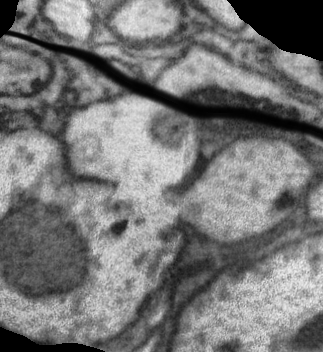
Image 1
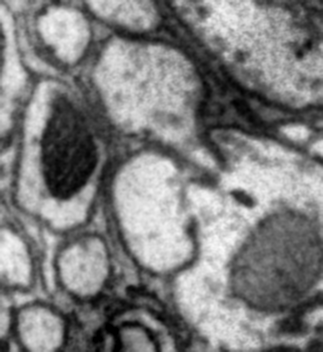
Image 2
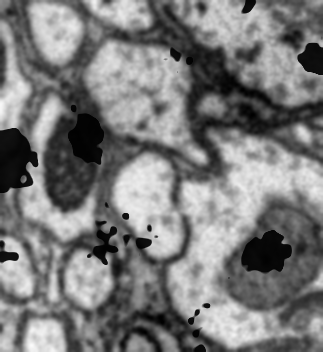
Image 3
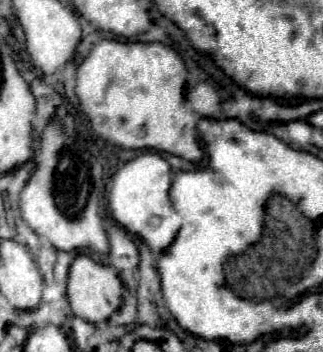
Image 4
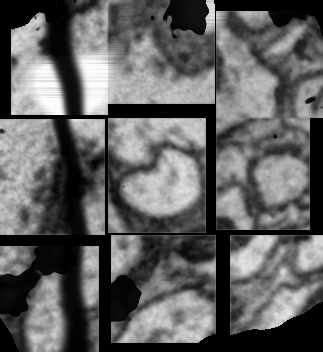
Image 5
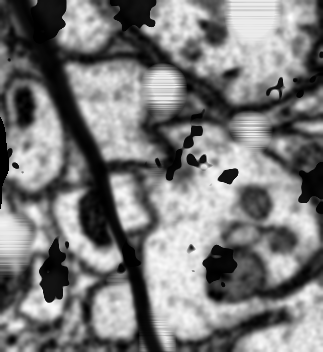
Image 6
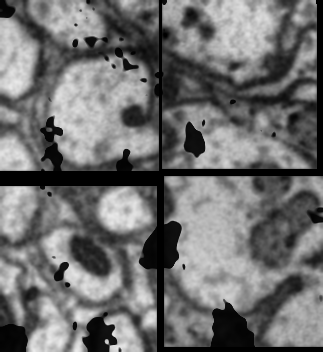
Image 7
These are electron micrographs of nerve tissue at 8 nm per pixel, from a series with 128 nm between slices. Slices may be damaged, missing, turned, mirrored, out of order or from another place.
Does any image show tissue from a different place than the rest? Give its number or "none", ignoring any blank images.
none

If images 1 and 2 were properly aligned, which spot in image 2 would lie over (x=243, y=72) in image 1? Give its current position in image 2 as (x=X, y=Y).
(x=19, y=137)

